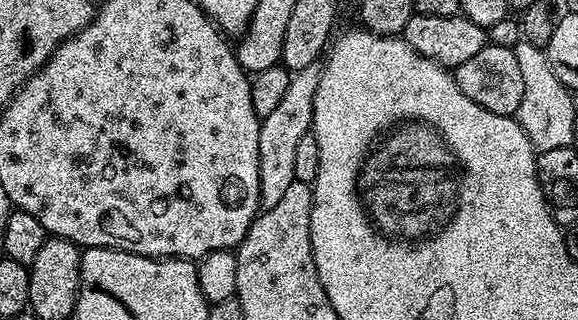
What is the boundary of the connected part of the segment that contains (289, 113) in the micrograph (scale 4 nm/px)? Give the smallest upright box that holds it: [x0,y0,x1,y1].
[259,63,322,208]

